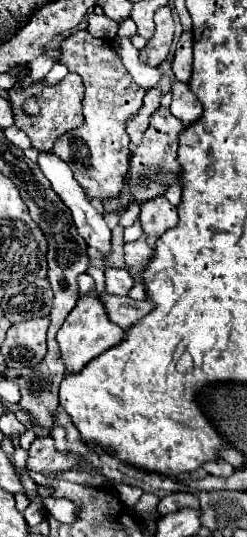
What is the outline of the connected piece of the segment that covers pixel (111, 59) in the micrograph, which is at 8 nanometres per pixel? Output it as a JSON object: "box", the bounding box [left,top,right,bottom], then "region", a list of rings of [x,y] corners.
{"box":[53,30,145,198],"region":[[[79,30],[65,38],[59,52],[61,56],[57,62],[65,64],[69,72],[77,72],[83,78],[85,124],[57,138],[53,154],[69,164],[73,176],[89,198],[115,198],[125,188],[125,176],[129,172],[129,136],[125,132],[125,122],[141,108],[145,90],[139,88],[133,76],[125,70],[119,54],[113,50],[113,44],[109,40],[93,38],[87,30]]]}

